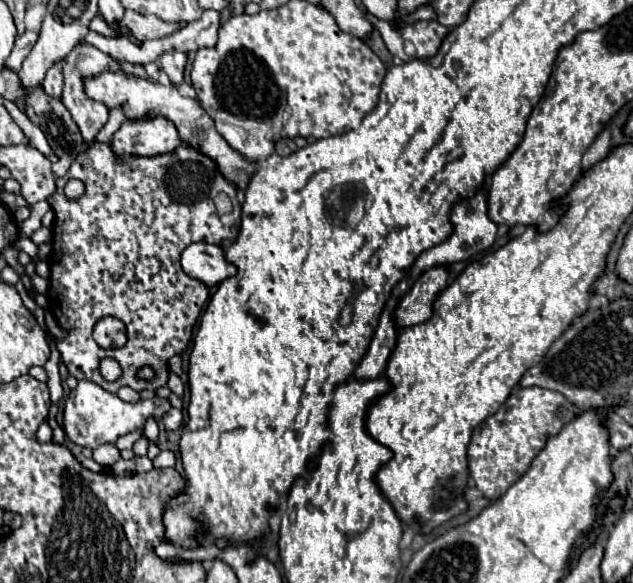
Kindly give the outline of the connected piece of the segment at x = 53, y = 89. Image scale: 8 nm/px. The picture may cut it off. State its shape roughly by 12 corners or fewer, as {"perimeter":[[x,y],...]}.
{"perimeter":[[52,65],[42,81],[50,97],[62,95],[62,65]]}

